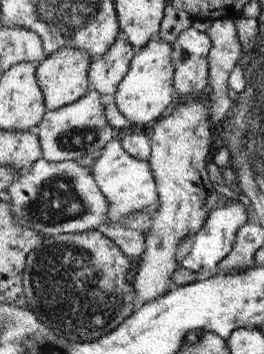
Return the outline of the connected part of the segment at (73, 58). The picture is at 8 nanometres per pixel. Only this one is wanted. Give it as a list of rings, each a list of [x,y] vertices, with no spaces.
[[[65,46],[48,54],[36,66],[36,76],[45,94],[48,111],[60,109],[87,93],[87,69],[91,56],[82,49]]]

